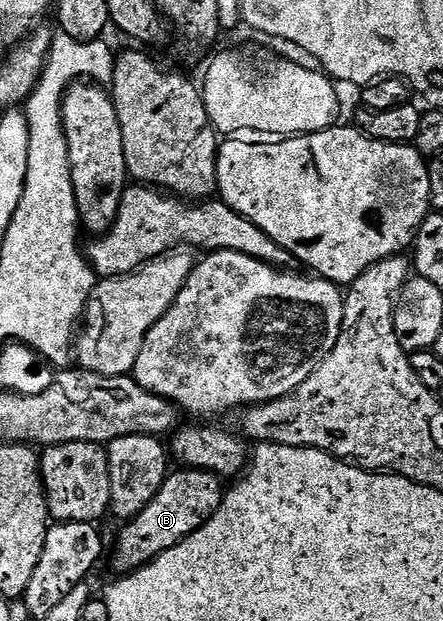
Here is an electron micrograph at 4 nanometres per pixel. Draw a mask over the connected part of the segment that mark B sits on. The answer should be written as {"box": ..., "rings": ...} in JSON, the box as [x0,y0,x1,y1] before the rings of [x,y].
{"box":[110,469,224,576],"rings":[[[193,469],[171,470],[160,485],[156,497],[144,505],[144,509],[135,519],[129,520],[114,543],[114,552],[110,555],[110,567],[119,576],[131,575],[144,565],[151,563],[160,553],[168,553],[180,541],[184,541],[196,529],[217,513],[224,498],[223,476],[211,471]]]}

